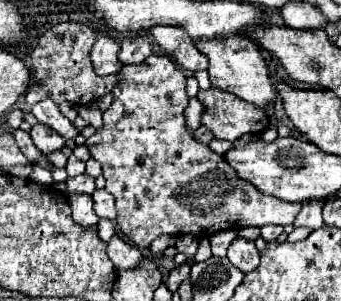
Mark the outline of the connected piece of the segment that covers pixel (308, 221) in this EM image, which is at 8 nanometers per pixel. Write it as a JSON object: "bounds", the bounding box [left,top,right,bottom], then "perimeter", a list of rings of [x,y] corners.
{"bounds":[293,200,323,230],"perimeter":[[[313,200],[313,202],[305,202],[303,208],[301,208],[301,212],[297,214],[293,226],[305,226],[305,228],[309,228],[309,230],[317,230],[317,228],[321,228],[321,226],[323,226],[321,208],[323,208],[323,204],[317,202],[317,200]]]}

